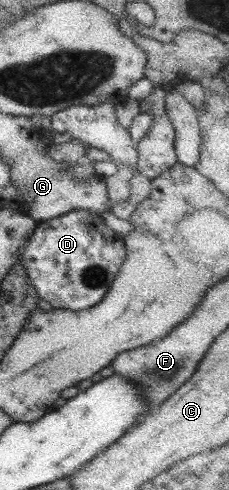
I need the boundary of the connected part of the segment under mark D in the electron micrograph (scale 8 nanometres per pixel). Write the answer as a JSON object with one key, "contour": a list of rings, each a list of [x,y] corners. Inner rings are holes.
{"contour":[[[72,210],[49,220],[36,221],[35,228],[20,253],[20,263],[25,267],[31,286],[38,296],[53,309],[74,311],[87,310],[101,300],[124,258],[122,237],[113,233],[98,215],[88,210]]]}

